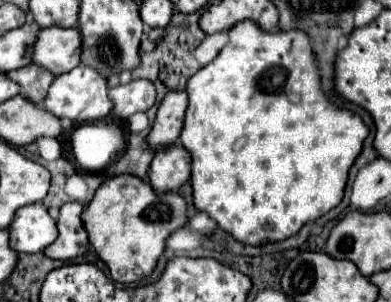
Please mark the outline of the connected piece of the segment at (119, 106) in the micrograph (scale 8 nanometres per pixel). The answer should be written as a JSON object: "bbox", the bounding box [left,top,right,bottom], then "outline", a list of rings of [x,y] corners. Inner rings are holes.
{"bbox":[108,79,156,119],"outline":[[[136,79],[126,85],[112,87],[108,91],[108,97],[114,105],[114,115],[120,119],[128,119],[138,111],[148,111],[156,101],[154,85],[146,79]]]}

